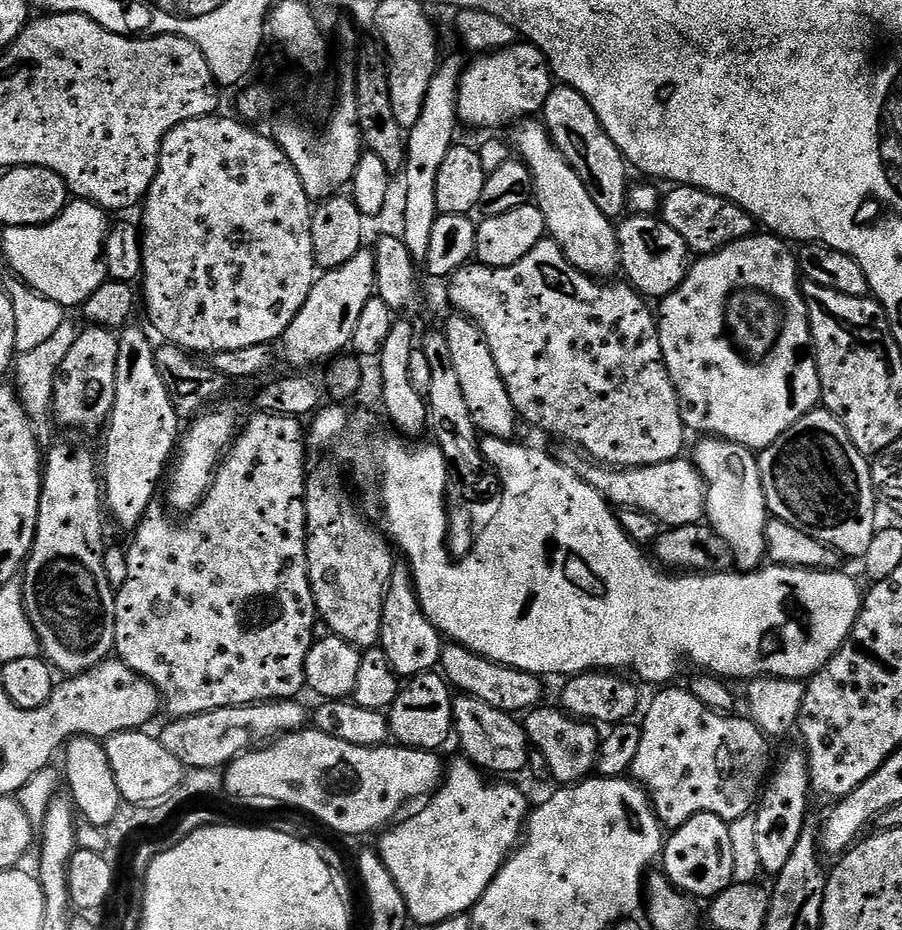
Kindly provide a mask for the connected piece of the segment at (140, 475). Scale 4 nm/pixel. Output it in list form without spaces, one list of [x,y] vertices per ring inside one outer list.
[[[125,327],[118,336],[117,361],[114,362],[114,406],[106,421],[108,433],[104,436],[104,468],[102,464],[102,496],[107,511],[111,519],[112,516],[116,519],[118,527],[128,530],[136,529],[148,515],[148,507],[157,499],[156,487],[159,484],[161,487],[182,435],[182,418],[176,413],[170,390],[166,390],[162,382],[162,374],[158,374],[153,337],[147,331],[144,333],[142,329],[132,327]]]

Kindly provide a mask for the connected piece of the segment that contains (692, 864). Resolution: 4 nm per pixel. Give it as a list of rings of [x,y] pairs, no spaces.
[[[698,814],[665,839],[662,853],[663,875],[685,896],[714,898],[734,882],[734,845],[730,842],[729,821],[714,814]]]

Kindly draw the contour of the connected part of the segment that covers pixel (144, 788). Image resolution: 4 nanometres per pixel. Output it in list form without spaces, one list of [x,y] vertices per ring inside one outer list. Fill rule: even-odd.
[[[137,730],[135,732],[119,732],[116,736],[109,736],[106,740],[106,751],[110,758],[110,770],[114,770],[114,782],[118,782],[121,801],[125,804],[139,804],[141,806],[152,806],[157,802],[167,801],[175,788],[180,787],[186,770],[178,758],[172,757],[162,742],[155,735],[147,736],[147,731]]]

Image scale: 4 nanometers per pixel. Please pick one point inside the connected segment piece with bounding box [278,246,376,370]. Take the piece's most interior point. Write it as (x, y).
(325, 325)

